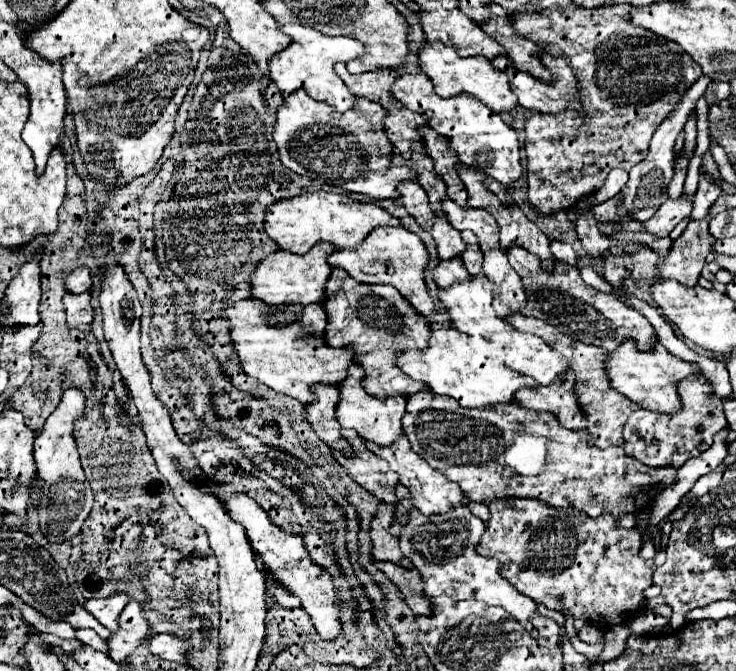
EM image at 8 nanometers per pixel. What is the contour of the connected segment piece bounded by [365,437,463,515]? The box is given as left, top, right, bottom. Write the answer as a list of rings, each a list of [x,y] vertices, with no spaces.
[[[407,437],[397,439],[397,441],[395,441],[393,445],[389,445],[389,447],[373,445],[371,441],[367,441],[365,445],[367,445],[367,449],[373,451],[375,455],[383,457],[383,459],[391,465],[393,471],[399,473],[399,481],[401,481],[401,483],[409,489],[409,493],[411,493],[411,503],[413,503],[413,507],[419,509],[421,513],[425,513],[425,515],[447,513],[449,509],[453,509],[453,507],[461,507],[461,505],[463,505],[463,503],[461,503],[461,499],[463,499],[463,491],[461,491],[461,487],[457,487],[453,481],[449,481],[443,473],[433,471],[433,469],[427,465],[425,459],[417,457],[417,453],[413,453],[413,449],[411,449]]]

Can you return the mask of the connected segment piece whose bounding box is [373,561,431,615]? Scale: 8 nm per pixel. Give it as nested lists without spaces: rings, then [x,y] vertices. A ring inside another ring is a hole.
[[[373,561],[375,567],[379,571],[383,571],[387,575],[387,579],[399,587],[399,591],[403,593],[403,601],[411,607],[411,611],[415,615],[429,615],[431,613],[431,603],[421,597],[423,593],[423,581],[419,577],[419,573],[415,569],[403,569],[401,565],[389,563],[389,561]]]

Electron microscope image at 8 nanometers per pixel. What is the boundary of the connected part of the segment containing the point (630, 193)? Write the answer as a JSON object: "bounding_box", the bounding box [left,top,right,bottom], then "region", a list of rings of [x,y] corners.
{"bounding_box":[619,77,709,221],"region":[[[699,77],[699,81],[695,85],[691,85],[687,89],[687,93],[681,97],[681,101],[675,105],[675,109],[669,113],[669,117],[657,127],[655,135],[653,135],[653,141],[651,141],[651,149],[649,149],[649,155],[645,157],[645,161],[637,163],[631,171],[629,171],[629,181],[627,185],[621,189],[619,193],[619,203],[625,205],[627,209],[627,217],[635,219],[635,221],[647,221],[649,217],[653,217],[655,209],[661,207],[661,201],[667,201],[667,185],[671,183],[673,179],[673,145],[679,135],[679,131],[683,129],[683,125],[687,123],[689,115],[693,113],[699,97],[705,93],[707,85],[709,85],[709,77]]]}

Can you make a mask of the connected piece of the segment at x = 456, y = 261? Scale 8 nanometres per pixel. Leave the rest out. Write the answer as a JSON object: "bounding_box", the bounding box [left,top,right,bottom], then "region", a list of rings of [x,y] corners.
{"bounding_box":[433,257,469,289],"region":[[[453,257],[449,261],[441,261],[435,269],[433,269],[433,279],[435,283],[445,289],[457,281],[465,281],[469,279],[469,273],[467,269],[463,267],[463,261],[459,257]]]}

